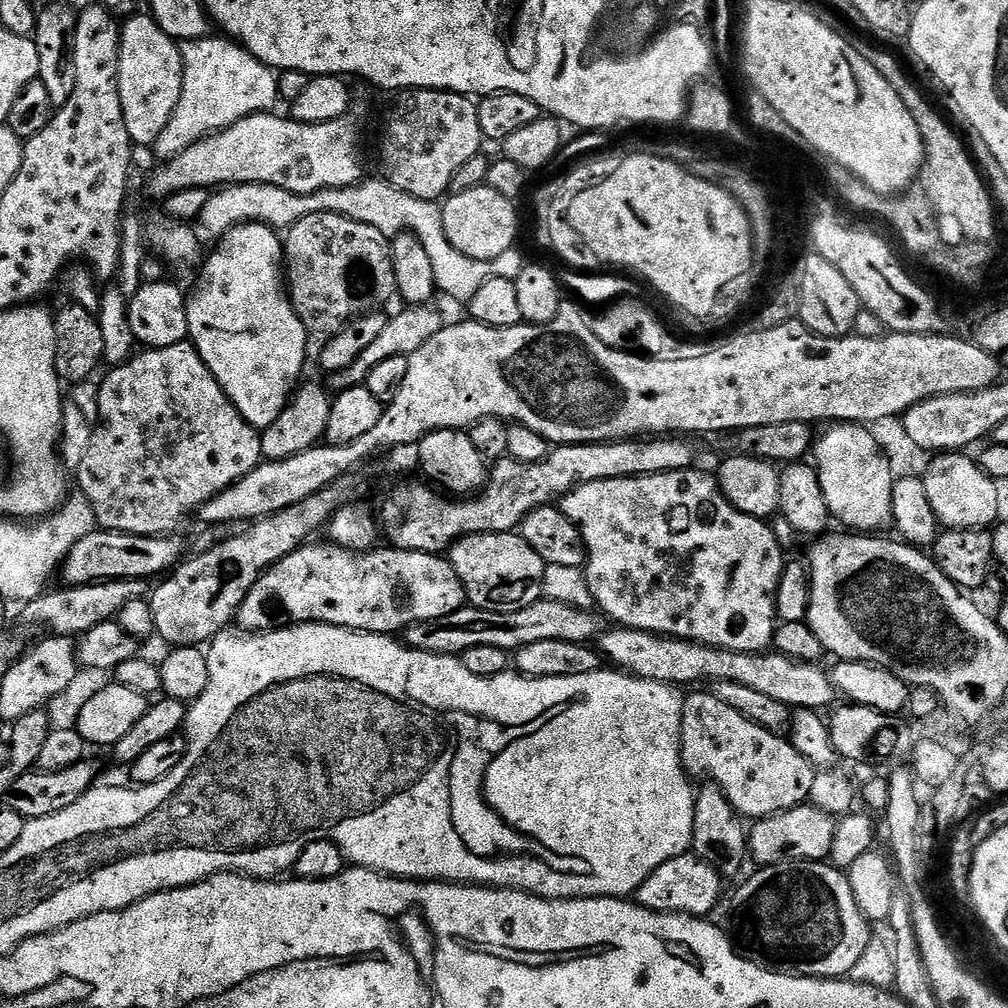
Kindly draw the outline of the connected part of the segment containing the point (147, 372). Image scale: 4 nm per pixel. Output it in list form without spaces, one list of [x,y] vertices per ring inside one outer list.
[[[191,342],[141,353],[115,365],[101,382],[96,396],[100,421],[95,421],[86,458],[74,476],[80,483],[79,495],[88,499],[103,531],[167,536],[175,533],[191,512],[193,515],[210,498],[260,465],[260,432],[245,422]]]

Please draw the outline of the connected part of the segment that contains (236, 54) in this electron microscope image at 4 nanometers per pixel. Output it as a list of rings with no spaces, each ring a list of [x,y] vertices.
[[[209,34],[201,40],[186,40],[180,44],[182,98],[178,98],[178,106],[174,106],[170,122],[166,122],[166,130],[162,130],[150,146],[150,152],[157,156],[157,161],[172,160],[203,136],[221,132],[255,112],[272,112],[280,100],[276,85],[278,76],[273,69],[267,68],[231,39],[218,40],[214,36]]]

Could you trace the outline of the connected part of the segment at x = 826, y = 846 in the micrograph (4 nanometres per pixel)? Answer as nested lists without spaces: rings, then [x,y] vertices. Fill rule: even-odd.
[[[805,802],[796,808],[785,812],[777,812],[775,816],[766,816],[755,821],[747,833],[748,849],[751,859],[757,860],[757,865],[767,866],[770,864],[789,864],[795,860],[819,860],[827,861],[832,854],[832,843],[834,842],[834,830],[836,820],[829,812],[824,812],[811,802]]]

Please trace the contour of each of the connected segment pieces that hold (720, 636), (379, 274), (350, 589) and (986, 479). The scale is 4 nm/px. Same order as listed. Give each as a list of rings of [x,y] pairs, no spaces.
[[[695,467],[683,468],[681,472],[659,472],[653,476],[627,476],[626,478],[614,478],[613,480],[603,480],[602,482],[586,482],[582,486],[575,488],[573,492],[568,492],[559,501],[558,507],[561,512],[566,514],[566,518],[570,522],[574,522],[577,528],[580,529],[582,538],[584,539],[584,547],[588,550],[588,559],[586,561],[587,567],[583,569],[585,579],[588,581],[589,592],[593,595],[595,600],[595,607],[599,609],[601,613],[613,625],[621,628],[637,628],[638,630],[646,630],[647,632],[653,632],[659,636],[673,636],[679,640],[693,640],[699,644],[705,644],[706,646],[714,646],[715,648],[721,648],[722,650],[734,650],[735,652],[762,652],[765,651],[773,643],[776,629],[778,627],[778,621],[776,619],[776,591],[778,590],[778,582],[780,581],[780,575],[784,573],[784,565],[786,563],[786,552],[780,548],[778,542],[774,538],[772,528],[769,527],[765,521],[754,518],[750,514],[742,514],[742,510],[738,510],[734,505],[729,502],[723,494],[720,493],[720,486],[715,475],[707,476],[704,472],[696,472]]]
[[[333,212],[310,214],[287,229],[282,243],[284,245],[282,268],[286,273],[286,291],[288,299],[292,301],[292,309],[298,314],[308,335],[309,357],[319,357],[320,349],[325,348],[329,341],[344,331],[352,321],[379,313],[380,307],[388,299],[396,296],[392,246],[389,237],[384,236],[382,230],[374,230],[374,226],[354,222]]]
[[[316,542],[305,543],[303,546],[293,550],[289,556],[279,560],[273,568],[263,572],[258,578],[258,582],[254,582],[254,586],[248,591],[239,608],[236,609],[234,620],[243,631],[250,633],[274,632],[278,628],[289,627],[290,621],[292,621],[298,624],[333,624],[339,628],[353,628],[355,632],[400,634],[403,633],[404,629],[409,628],[411,624],[430,622],[434,618],[446,618],[446,614],[454,614],[459,608],[465,607],[466,597],[462,582],[458,578],[458,574],[454,574],[451,563],[443,555],[430,552],[409,552],[406,548],[397,548],[395,546],[387,546],[388,548],[377,546],[366,552],[351,552],[348,548],[337,548],[331,542],[323,542],[324,544],[312,543]]]
[[[963,451],[942,452],[931,457],[928,469],[922,472],[926,486],[926,498],[934,506],[937,521],[945,529],[983,528],[991,529],[1001,519],[1000,492],[997,481],[975,459]]]

